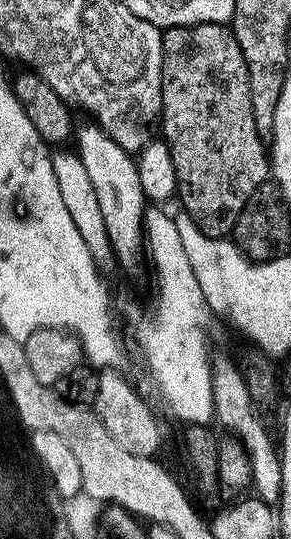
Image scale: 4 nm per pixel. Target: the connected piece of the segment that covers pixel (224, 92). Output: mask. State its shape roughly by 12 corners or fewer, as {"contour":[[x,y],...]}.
{"contour":[[219,22],[161,35],[159,130],[196,229],[271,174],[247,60]]}

